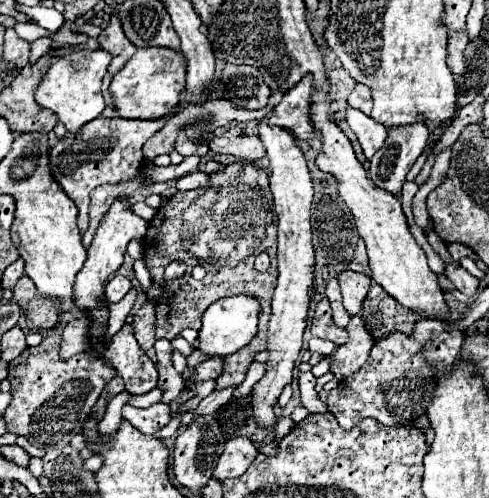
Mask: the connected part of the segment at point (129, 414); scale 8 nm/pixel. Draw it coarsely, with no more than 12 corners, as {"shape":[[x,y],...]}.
{"shape":[[124,406],[122,416],[142,434],[156,434],[170,422],[170,406],[146,410]]}

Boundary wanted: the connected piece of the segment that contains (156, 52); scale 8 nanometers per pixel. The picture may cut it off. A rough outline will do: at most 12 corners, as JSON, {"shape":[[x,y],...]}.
{"shape":[[142,48],[110,84],[122,118],[158,120],[180,104],[180,50]]}

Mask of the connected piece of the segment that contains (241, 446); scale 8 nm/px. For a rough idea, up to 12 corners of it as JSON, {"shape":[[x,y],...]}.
{"shape":[[230,438],[214,470],[224,482],[242,476],[258,450],[250,438]]}

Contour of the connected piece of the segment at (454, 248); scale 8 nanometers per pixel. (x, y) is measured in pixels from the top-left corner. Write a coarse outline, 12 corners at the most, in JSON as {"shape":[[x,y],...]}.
{"shape":[[460,243],[447,245],[451,257],[460,264],[462,256],[472,254],[472,250]]}

